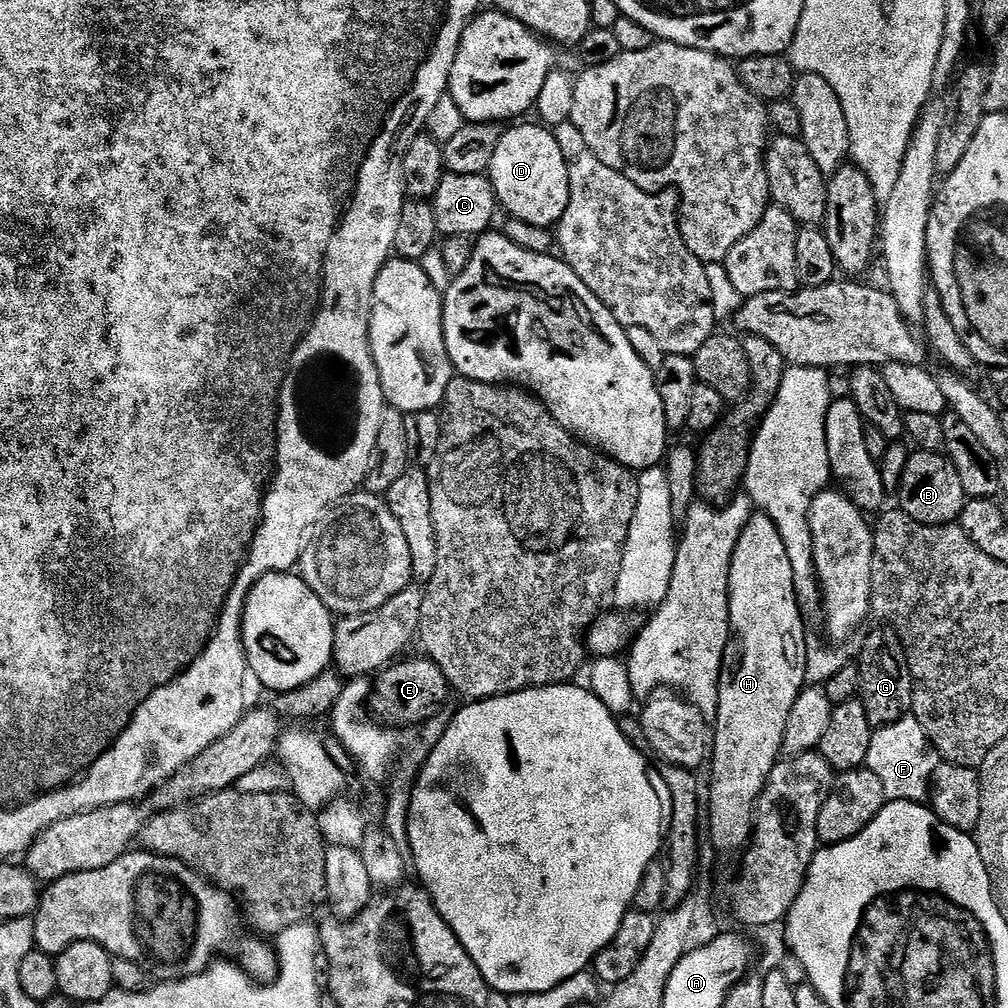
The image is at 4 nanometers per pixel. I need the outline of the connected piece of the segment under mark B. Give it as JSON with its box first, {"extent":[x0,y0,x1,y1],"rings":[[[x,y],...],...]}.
{"extent":[899,450,967,524],"rings":[[[916,450],[911,453],[901,476],[899,511],[923,524],[955,523],[967,504],[962,478],[951,459],[941,452]]]}

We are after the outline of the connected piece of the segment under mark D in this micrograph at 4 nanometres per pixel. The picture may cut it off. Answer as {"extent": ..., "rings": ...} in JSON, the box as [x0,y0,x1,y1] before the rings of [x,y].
{"extent":[487,123,570,229],"rings":[[[539,123],[519,124],[512,126],[517,128],[512,128],[509,132],[507,129],[501,135],[487,175],[492,181],[499,207],[507,215],[522,222],[530,222],[534,226],[551,229],[559,225],[570,202],[570,178],[566,158],[562,158],[562,149],[558,147],[555,131]]]}

